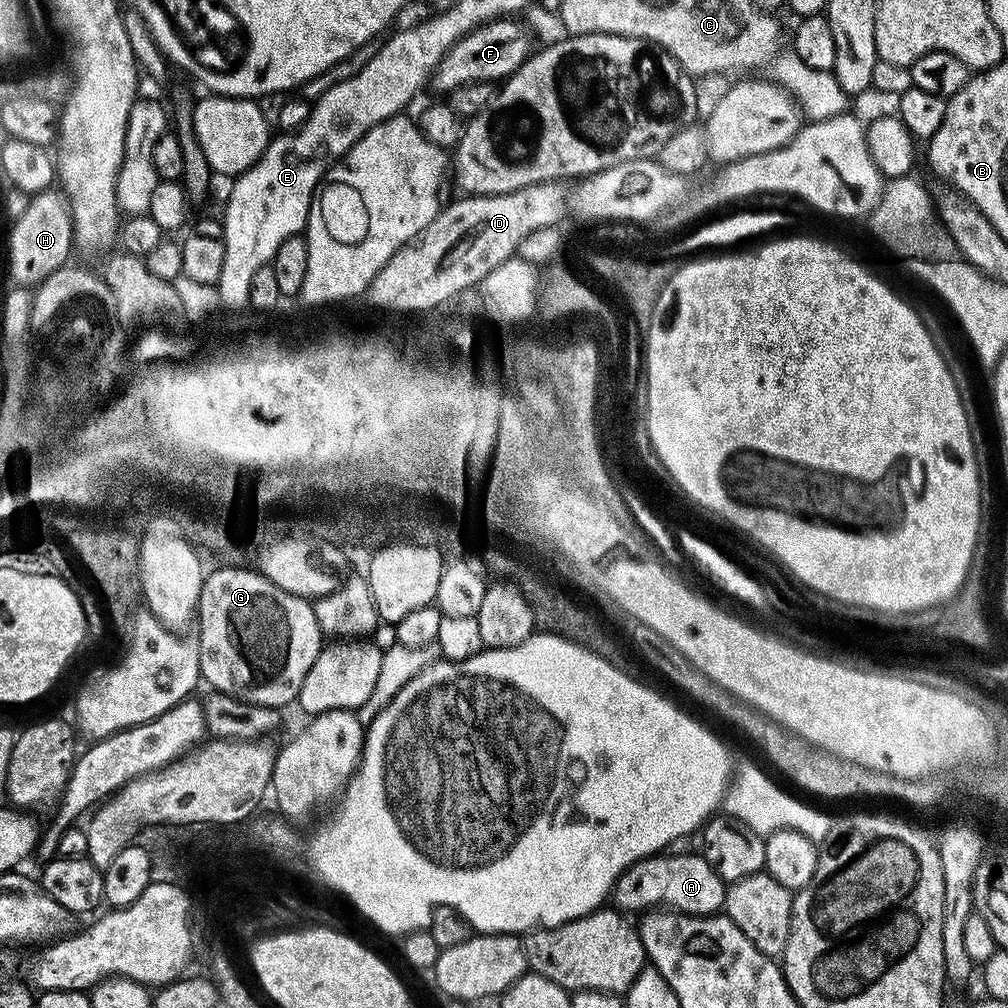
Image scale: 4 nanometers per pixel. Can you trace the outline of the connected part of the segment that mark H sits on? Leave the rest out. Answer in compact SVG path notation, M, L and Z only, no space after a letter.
M63 191L35 193L22 216L13 219L10 225L12 233L8 236L8 272L16 279L14 281L17 285L41 284L47 276L69 263L68 255L74 249L74 225Z

